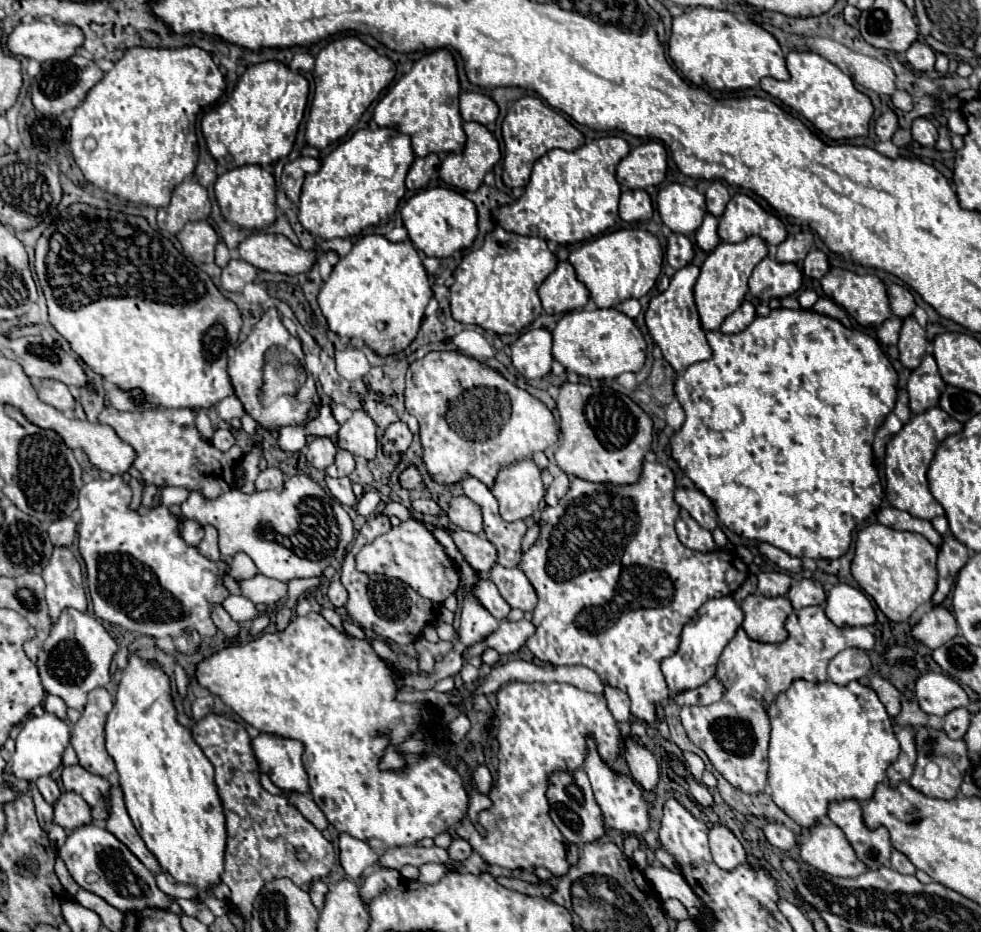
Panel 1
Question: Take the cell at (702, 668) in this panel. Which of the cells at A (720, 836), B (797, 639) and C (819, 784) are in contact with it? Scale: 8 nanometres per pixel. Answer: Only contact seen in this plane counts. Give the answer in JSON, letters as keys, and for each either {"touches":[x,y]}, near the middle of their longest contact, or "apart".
{"A":"apart","B":{"touches":[723,650]},"C":"apart"}

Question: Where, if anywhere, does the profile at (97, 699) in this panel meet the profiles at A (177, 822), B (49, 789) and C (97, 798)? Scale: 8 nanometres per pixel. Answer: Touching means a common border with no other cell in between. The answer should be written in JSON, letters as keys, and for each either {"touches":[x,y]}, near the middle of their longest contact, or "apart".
{"A":{"touches":[104,735]},"B":"apart","C":{"touches":[91,772]}}

